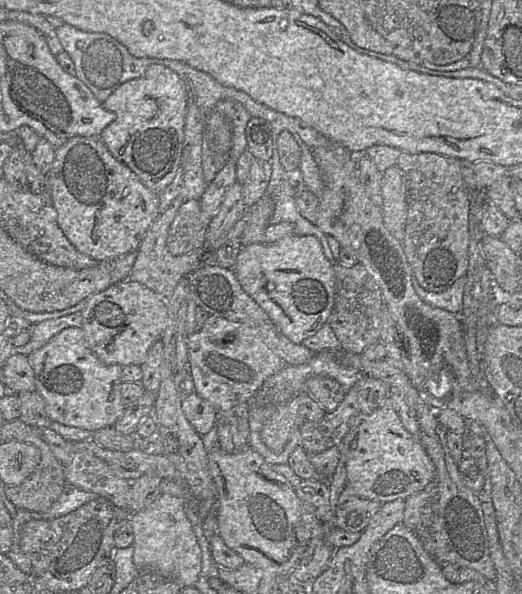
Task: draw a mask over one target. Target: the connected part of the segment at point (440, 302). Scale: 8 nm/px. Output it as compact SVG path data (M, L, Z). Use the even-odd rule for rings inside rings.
M466 274L458 279L449 289L441 293L426 291L419 285L413 275L411 282L418 297L426 304L449 311L458 316L461 315L463 309L464 288L466 285Z

